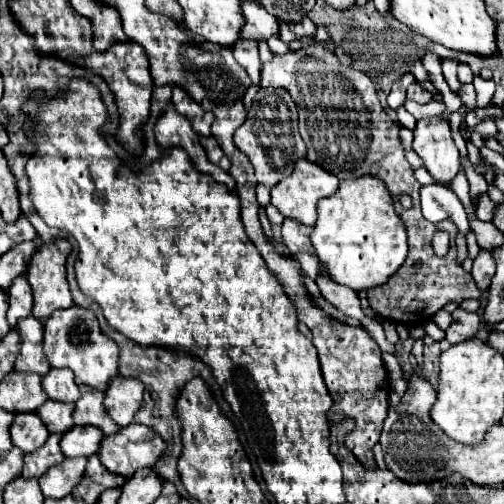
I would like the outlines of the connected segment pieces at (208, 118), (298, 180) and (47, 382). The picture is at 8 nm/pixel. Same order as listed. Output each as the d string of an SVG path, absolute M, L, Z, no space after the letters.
M173 86L173 104L177 108L177 112L181 112L183 116L187 116L195 128L197 134L201 136L209 136L211 134L211 124L213 124L213 112L205 112L199 104L191 102L191 98L187 98L187 90L179 90L179 86Z
M301 158L293 172L283 178L283 182L275 184L273 190L271 190L271 204L285 216L285 218L291 218L291 220L297 220L301 224L307 224L307 226L313 226L315 224L315 218L317 218L317 200L323 198L323 196L331 196L333 190L337 190L337 184L339 184L339 178L335 178L335 174L323 170L321 166Z
M51 368L43 376L43 392L49 400L57 402L75 402L79 398L75 376L67 368Z

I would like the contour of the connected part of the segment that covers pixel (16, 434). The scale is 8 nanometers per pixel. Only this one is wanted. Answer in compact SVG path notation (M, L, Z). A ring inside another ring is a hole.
M35 412L15 414L13 426L11 426L13 446L17 446L19 450L23 450L27 454L27 452L35 452L39 446L43 446L47 442L47 438L49 438L49 432Z

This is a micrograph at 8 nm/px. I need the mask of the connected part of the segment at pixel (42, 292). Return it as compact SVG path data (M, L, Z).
M67 240L41 246L29 262L27 280L33 288L33 316L47 320L55 310L71 308L73 298L65 278L65 260L71 252Z

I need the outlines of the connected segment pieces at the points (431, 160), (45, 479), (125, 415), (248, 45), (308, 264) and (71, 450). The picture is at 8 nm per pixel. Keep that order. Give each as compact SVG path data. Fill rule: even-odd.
M441 116L421 118L413 132L413 150L425 162L427 172L447 186L447 182L459 172L459 150L451 138L449 122Z
M65 458L59 466L51 466L47 474L39 478L41 492L45 498L63 498L71 494L85 470L85 458Z
M115 376L105 392L105 408L121 428L131 424L143 402L143 382L135 378Z
M239 38L239 42L231 48L235 60L247 70L251 80L259 84L259 74L261 74L261 60L259 60L259 50L257 42L247 42L245 38Z
M309 252L295 254L295 260L299 260L299 262L301 262L303 272L305 272L311 280L317 280L317 276L319 276L319 262L317 262Z
M73 426L61 438L63 454L97 454L103 432L97 426Z

